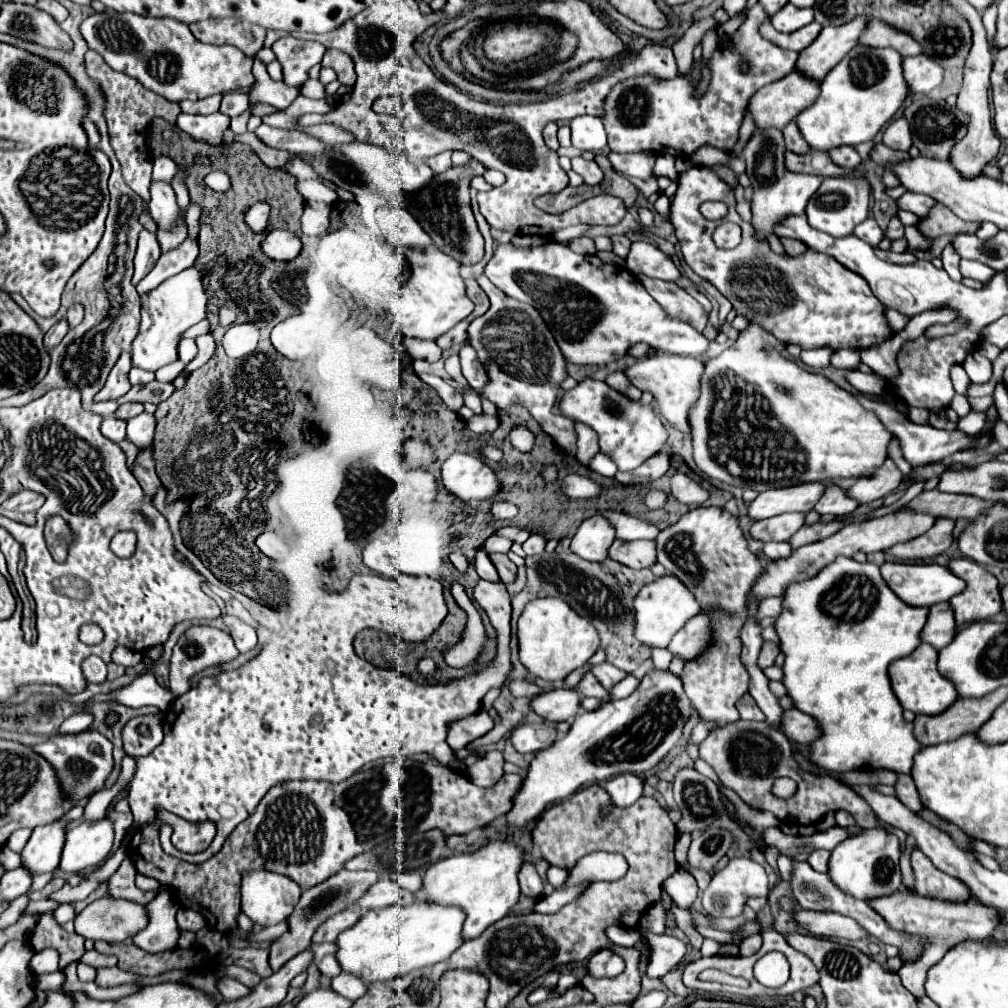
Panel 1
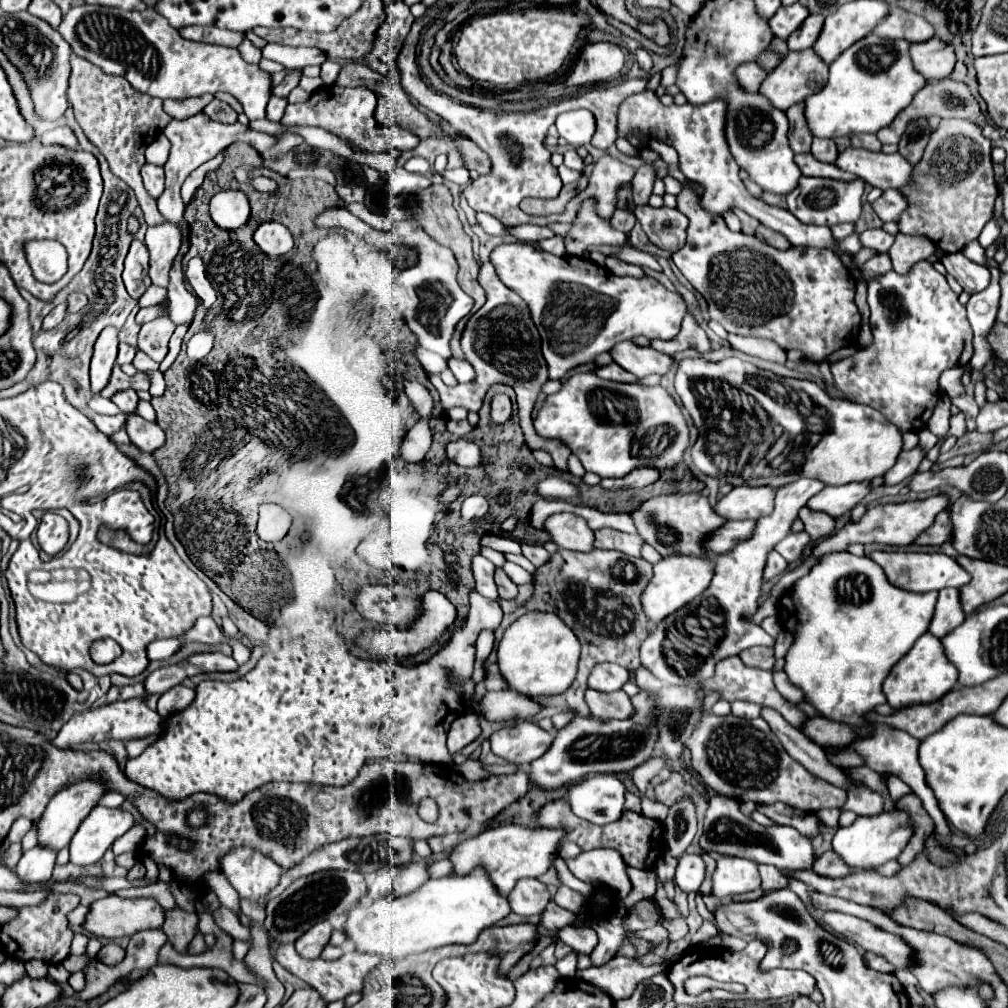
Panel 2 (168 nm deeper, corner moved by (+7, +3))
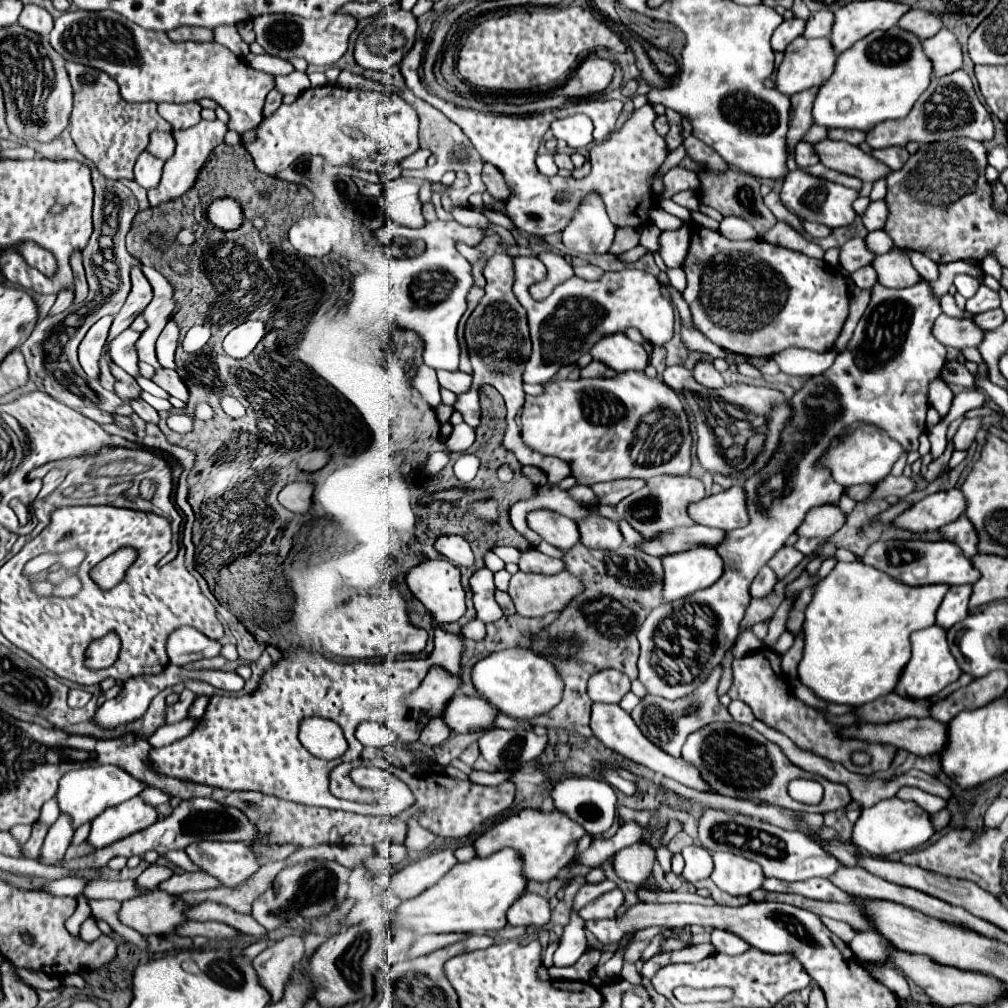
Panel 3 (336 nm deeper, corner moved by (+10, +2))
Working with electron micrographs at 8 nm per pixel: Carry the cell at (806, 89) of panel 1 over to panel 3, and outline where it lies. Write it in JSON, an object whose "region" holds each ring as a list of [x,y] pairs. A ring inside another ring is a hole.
{"region":[[[797,37],[785,51],[785,59],[777,71],[777,89],[785,95],[823,85],[835,67],[835,51],[827,37]]]}

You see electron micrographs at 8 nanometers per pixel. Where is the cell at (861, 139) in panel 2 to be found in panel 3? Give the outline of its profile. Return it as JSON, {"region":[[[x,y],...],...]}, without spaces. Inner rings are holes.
{"region":[[[829,129],[827,131],[829,139],[841,139],[853,145],[859,145],[865,141],[865,133],[863,131],[855,131],[855,129]]]}

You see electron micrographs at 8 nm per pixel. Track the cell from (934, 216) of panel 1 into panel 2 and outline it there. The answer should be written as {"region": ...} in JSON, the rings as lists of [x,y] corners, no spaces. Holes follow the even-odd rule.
{"region":[[[962,118],[942,120],[926,146],[924,158],[914,168],[914,186],[902,188],[908,194],[910,206],[898,220],[900,232],[924,234],[948,254],[976,240],[984,224],[992,218],[992,206],[998,194],[990,150],[992,142],[976,122]]]}

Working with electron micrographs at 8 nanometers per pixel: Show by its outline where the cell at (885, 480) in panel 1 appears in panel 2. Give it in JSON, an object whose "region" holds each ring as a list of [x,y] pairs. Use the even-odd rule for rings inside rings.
{"region":[[[852,482],[844,486],[824,486],[816,496],[810,498],[808,506],[814,510],[822,510],[832,518],[838,518],[850,512],[862,498],[870,492],[870,482]]]}

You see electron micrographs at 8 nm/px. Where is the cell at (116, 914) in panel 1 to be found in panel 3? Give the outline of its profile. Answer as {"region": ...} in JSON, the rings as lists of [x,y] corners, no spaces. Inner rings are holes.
{"region":[[[153,891],[153,893],[147,893],[147,895],[127,899],[121,905],[119,919],[127,927],[139,931],[141,935],[167,935],[167,933],[173,933],[179,925],[183,925],[187,921],[187,917],[185,917],[187,909],[189,909],[189,905],[181,897],[177,899],[175,895],[169,895],[167,891]]]}

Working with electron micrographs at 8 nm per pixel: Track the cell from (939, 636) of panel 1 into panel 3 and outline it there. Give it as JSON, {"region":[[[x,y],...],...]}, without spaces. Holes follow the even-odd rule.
{"region":[[[971,585],[951,587],[937,609],[937,625],[941,625],[943,629],[951,629],[955,623],[963,621],[969,615],[967,603],[969,603],[971,591],[973,591]]]}

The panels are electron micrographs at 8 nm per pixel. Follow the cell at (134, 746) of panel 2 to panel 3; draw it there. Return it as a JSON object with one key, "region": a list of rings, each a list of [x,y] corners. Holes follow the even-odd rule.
{"region":[[[185,719],[181,723],[175,723],[175,725],[163,725],[161,729],[157,729],[149,739],[155,747],[161,747],[161,745],[169,745],[177,739],[183,739],[187,735],[191,735],[195,729],[197,729],[197,723],[201,719]]]}

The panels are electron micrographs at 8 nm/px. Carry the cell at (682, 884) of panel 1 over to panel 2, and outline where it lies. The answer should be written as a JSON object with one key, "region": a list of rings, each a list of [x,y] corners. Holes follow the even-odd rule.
{"region":[[[684,854],[678,860],[678,868],[676,868],[676,886],[684,892],[698,892],[700,884],[704,880],[704,862],[700,856],[696,854]]]}

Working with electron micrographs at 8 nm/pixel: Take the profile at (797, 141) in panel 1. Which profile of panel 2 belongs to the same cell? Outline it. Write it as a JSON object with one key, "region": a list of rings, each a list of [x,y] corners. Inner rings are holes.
{"region":[[[794,104],[790,106],[790,110],[786,110],[788,122],[790,122],[790,130],[788,130],[788,140],[790,140],[790,148],[794,154],[798,152],[808,152],[810,144],[812,144],[812,134],[806,126],[806,120],[802,118],[802,104]]]}

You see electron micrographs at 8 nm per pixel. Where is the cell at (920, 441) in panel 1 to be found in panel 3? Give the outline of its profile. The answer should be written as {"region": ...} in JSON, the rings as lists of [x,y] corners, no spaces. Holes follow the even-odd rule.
{"region":[[[851,485],[851,487],[845,489],[845,495],[859,503],[859,501],[863,501],[863,499],[871,493],[871,487],[873,487],[873,485]]]}

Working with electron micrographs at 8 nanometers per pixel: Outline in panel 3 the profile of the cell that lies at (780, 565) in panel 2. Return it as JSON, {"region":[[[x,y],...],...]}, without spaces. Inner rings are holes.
{"region":[[[763,567],[763,569],[759,571],[759,575],[755,577],[755,581],[751,583],[749,593],[751,593],[751,597],[755,597],[755,599],[763,599],[763,597],[767,597],[767,595],[773,591],[775,583],[777,583],[777,579],[775,579],[775,575],[771,575],[771,569],[769,569],[769,567]]]}

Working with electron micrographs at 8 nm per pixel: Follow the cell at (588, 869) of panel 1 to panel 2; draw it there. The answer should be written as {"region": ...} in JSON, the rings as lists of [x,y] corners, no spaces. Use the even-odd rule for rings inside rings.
{"region":[[[628,866],[626,872],[628,872],[628,878],[634,884],[634,891],[622,900],[627,908],[632,908],[636,903],[646,898],[654,897],[654,892],[656,892],[654,870],[636,870],[636,868]]]}

